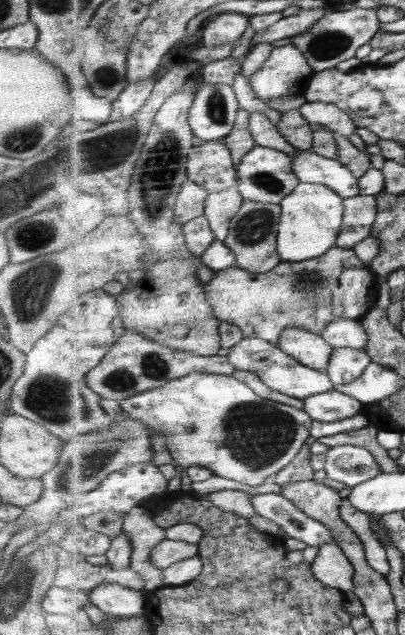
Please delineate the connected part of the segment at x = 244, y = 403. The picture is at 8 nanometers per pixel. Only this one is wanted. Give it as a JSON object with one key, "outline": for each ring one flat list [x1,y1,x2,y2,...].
{"outline":[[199,372,172,381,159,389,143,391,131,399,123,400,122,404,125,412,149,424,155,433,166,436,167,448,175,457,176,484,183,479,182,471,193,466,209,467,219,476,255,487,272,481,307,445,316,420,308,411,259,395,248,383,234,375]]}

